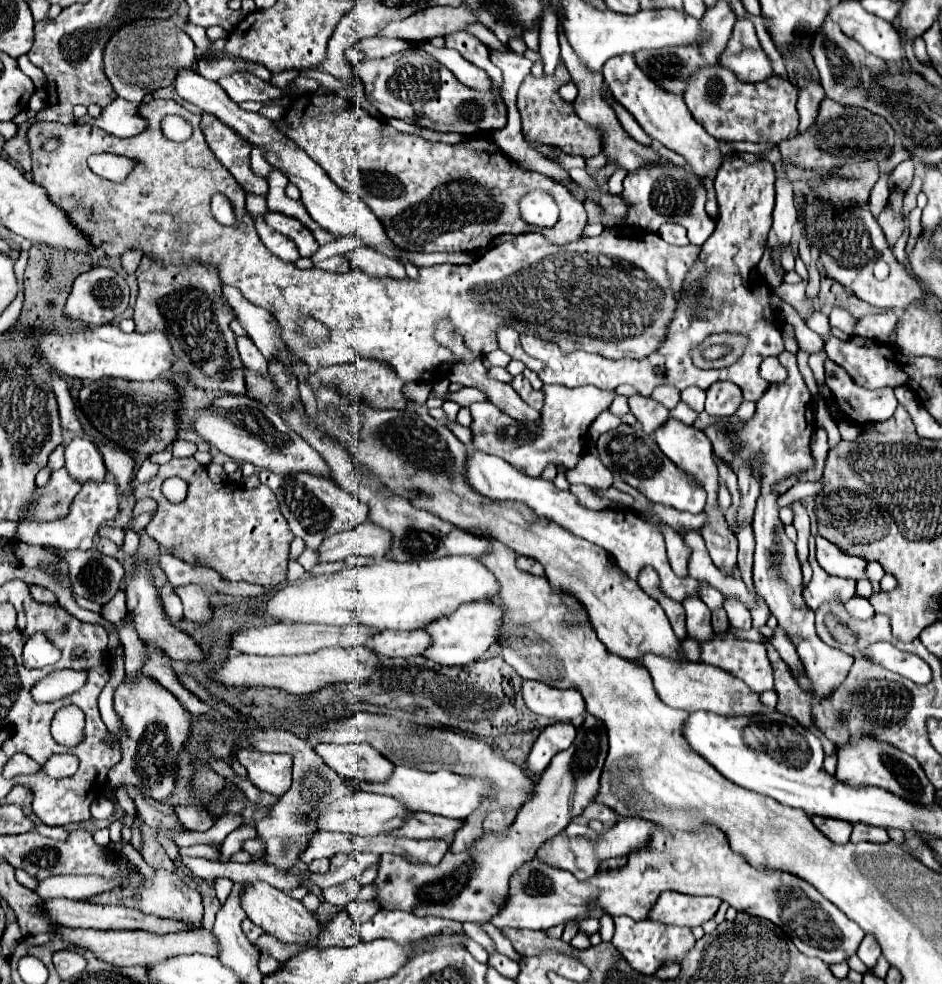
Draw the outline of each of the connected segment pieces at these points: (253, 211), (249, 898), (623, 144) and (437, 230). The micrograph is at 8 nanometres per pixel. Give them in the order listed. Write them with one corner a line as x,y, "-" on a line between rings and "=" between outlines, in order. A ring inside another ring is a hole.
245,192
245,194
246,208
253,220
255,220
256,217
265,218
265,214
269,212
269,208
267,208
266,198
261,198
261,196
249,194
249,192
=
259,880
249,882
241,892
241,906
257,926
261,926
267,934
273,934
281,942
299,942
299,944
315,946
321,926
317,924
313,914
299,900
293,900
289,894
273,888
271,884
=
563,32
559,34
559,44
561,44
561,58
563,58
569,74
573,76
573,82
575,82
577,88
579,88
579,96
577,96
575,102
573,102
575,114
577,114
581,120
585,120
585,124
593,126
593,128
601,134
601,150
603,150
603,154
607,156
607,162
615,164
617,168
623,168
623,170
633,172
633,170
645,166
647,162
657,160
659,154
657,154
651,146
641,146
639,142
633,142
633,138
629,138
629,134
625,134
623,126
617,122
617,116
615,116
613,108
611,108
611,106
605,102
605,98
603,98
603,96
607,94
607,88
605,88
605,82
603,82
601,72
591,72
591,70
587,70
587,68
579,62
579,58
577,58
575,54
571,54
571,48
569,48
=
295,102
285,114
289,122
287,136
303,148
311,160
315,160
327,176
347,194
361,198
373,214
385,226
389,238
395,246
407,252
475,252
479,246
489,244
493,238
501,234
523,234
523,232
539,232
553,244
569,244
581,240
587,226
587,212
575,196
561,188
559,182
537,174
537,172
523,172
519,170
503,152
497,150
497,144
491,136
485,138
469,138
461,144
447,146
441,142
429,142
411,134
397,132
393,126
379,122
377,118
369,116
363,110
357,110
351,102
-
495,182
505,182
505,196
491,194
-
531,188
543,188
549,192
555,202
559,204
561,218
559,224
553,228
535,228
529,226
519,218
517,200

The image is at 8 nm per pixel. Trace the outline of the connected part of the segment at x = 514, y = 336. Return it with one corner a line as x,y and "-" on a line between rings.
499,326
497,328
497,344
499,344
499,348
503,352
507,352
515,360
521,360
529,368
531,358
523,352
523,348
519,344
519,332
515,328
511,328
511,326

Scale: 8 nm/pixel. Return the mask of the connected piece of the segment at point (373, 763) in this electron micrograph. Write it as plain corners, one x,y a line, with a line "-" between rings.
369,742
361,744
317,744
315,752
341,778
357,782
383,782
393,772
393,764

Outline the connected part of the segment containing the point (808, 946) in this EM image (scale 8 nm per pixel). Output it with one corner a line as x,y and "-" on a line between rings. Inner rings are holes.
701,826
699,832
669,832
655,830
649,840
649,850
629,854
627,866
615,872
597,872
585,882
577,882
573,874
545,866
531,858
509,880
509,898
505,908
491,918
497,928
527,928
547,930
557,924
587,916
587,906
597,904
609,916
629,916
645,920
649,908
659,894
675,890
694,896
714,896
729,902
733,908
761,916
781,926
791,942
807,956
819,956
823,962
845,962
857,952
865,932
853,924
833,902
817,894
809,882
779,870
757,870
729,848
729,840
717,826
-
785,908
785,914
783,914

